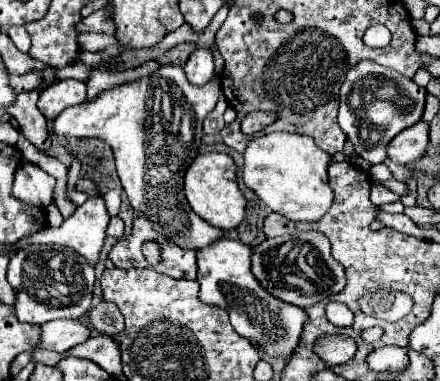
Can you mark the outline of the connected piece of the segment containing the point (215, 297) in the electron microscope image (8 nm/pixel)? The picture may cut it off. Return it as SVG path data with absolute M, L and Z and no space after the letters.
M222 237L214 245L198 251L198 283L200 283L200 301L206 305L218 305L226 309L234 331L248 341L252 341L266 359L290 359L294 349L300 345L302 329L306 325L306 311L272 297L250 271L252 249L246 247L236 237Z

